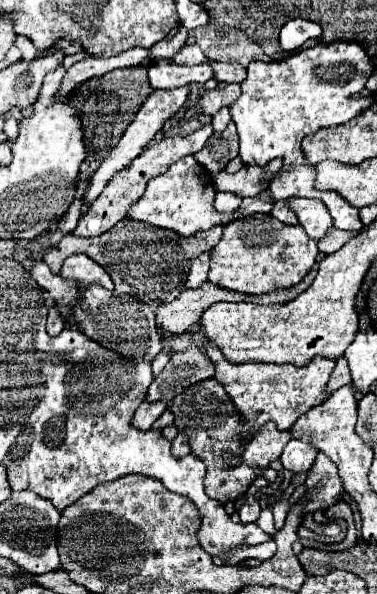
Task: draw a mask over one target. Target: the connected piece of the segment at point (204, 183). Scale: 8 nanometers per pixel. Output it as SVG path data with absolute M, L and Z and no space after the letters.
M187 155L185 159L179 159L177 163L173 163L173 167L169 167L167 173L149 179L145 195L141 195L141 199L137 199L137 203L129 205L127 219L143 221L153 227L171 229L171 231L177 231L179 235L189 237L197 231L205 231L205 229L219 225L219 223L229 223L229 221L243 217L243 215L269 213L273 207L273 201L253 199L253 203L243 213L235 211L231 215L219 215L213 209L213 197L215 197L215 187L211 185L211 175L205 171L205 167L201 167L195 161L195 155Z

